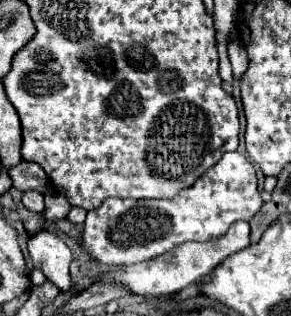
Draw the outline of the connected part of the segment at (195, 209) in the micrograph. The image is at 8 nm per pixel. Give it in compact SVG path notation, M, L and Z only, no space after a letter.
M238 151L224 155L214 167L210 167L192 187L184 189L172 201L160 199L106 199L96 211L86 215L82 225L82 243L94 243L94 255L98 261L106 261L110 265L134 265L140 261L154 259L172 251L176 245L184 241L210 241L224 235L234 221L250 221L256 211L262 207L262 197L258 191L258 179L254 165Z

